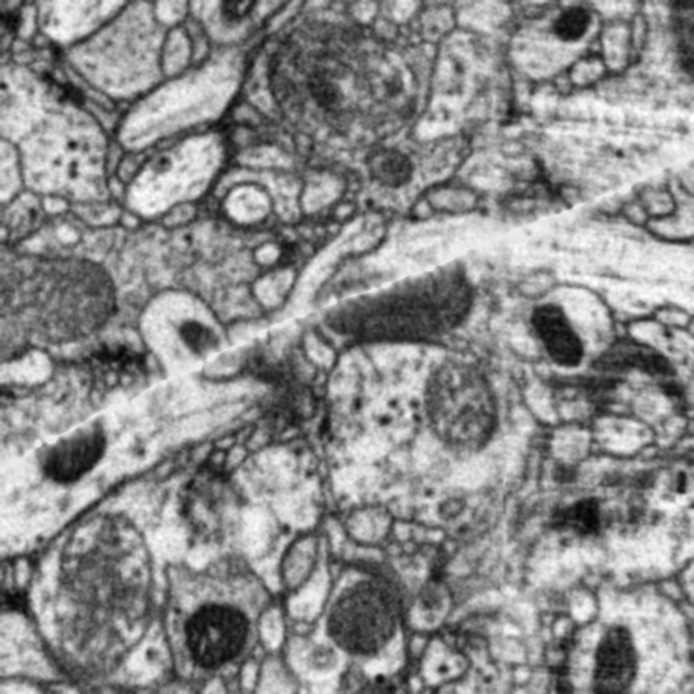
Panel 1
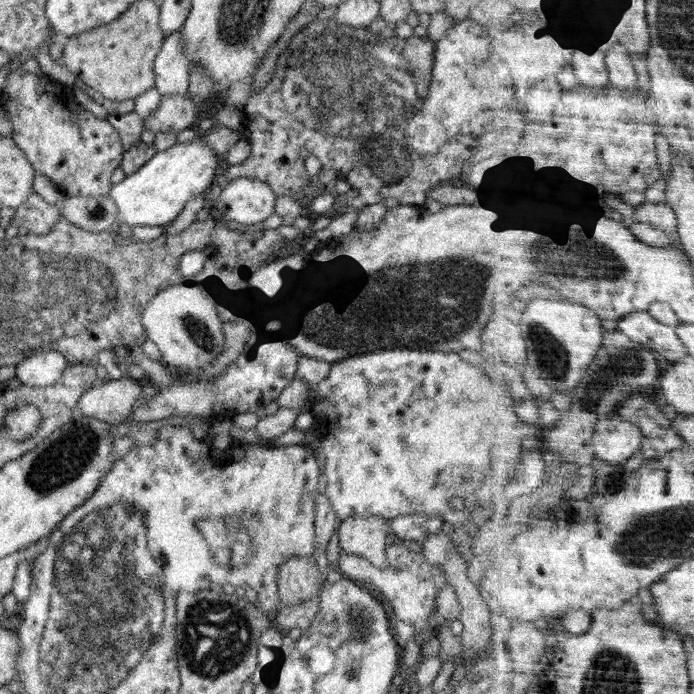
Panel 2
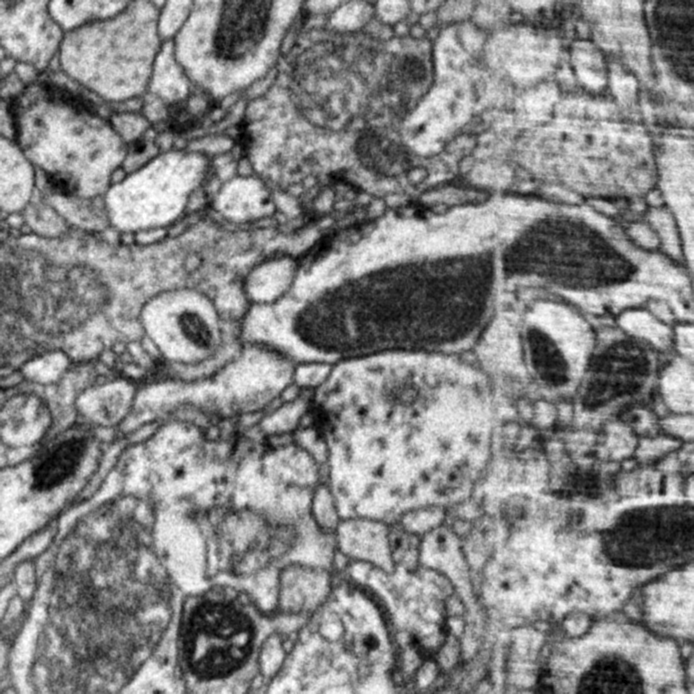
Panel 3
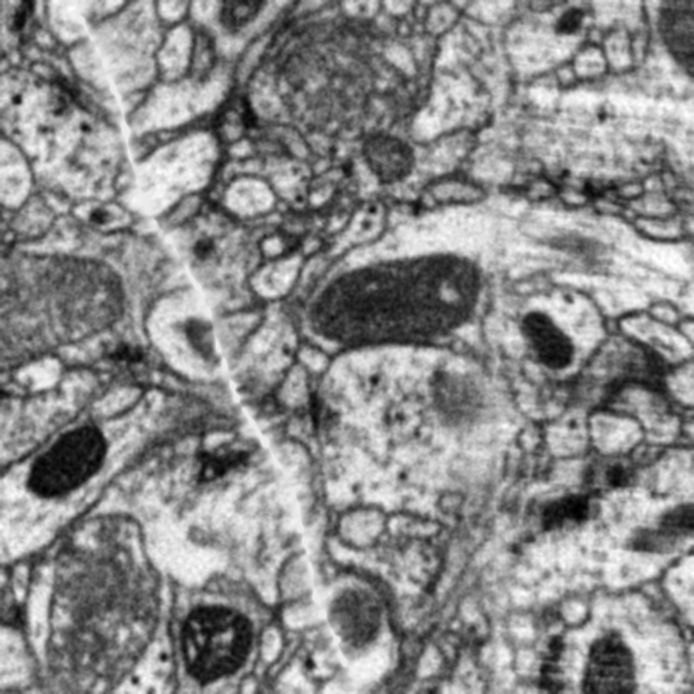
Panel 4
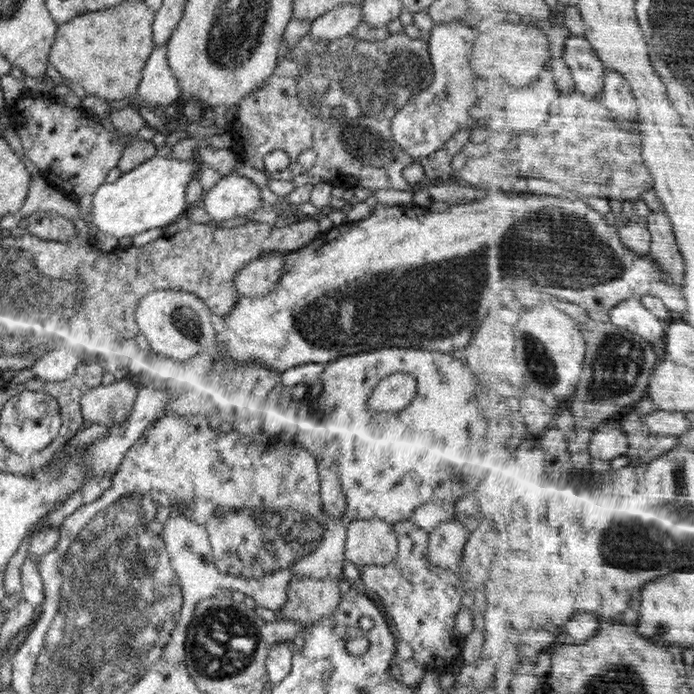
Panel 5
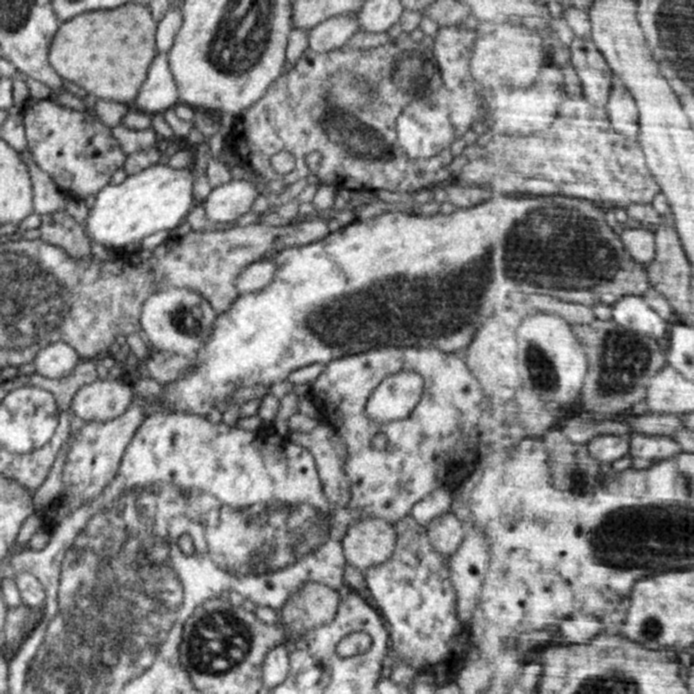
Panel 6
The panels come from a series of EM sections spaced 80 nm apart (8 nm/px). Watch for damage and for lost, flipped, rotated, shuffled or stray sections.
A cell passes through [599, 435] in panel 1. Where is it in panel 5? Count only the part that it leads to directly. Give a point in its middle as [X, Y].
[611, 443]

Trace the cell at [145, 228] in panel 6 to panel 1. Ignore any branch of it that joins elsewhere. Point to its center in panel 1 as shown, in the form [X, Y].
[183, 174]

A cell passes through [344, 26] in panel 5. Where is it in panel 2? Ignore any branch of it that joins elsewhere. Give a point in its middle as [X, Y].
[361, 12]

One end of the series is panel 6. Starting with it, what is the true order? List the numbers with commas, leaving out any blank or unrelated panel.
6, 5, 3, 2, 4, 1

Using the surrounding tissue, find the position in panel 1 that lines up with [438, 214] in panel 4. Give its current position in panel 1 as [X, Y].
[435, 222]

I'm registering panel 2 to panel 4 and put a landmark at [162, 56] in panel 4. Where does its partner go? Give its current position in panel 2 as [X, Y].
[164, 61]

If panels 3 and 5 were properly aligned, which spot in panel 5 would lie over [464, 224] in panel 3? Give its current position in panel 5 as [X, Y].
[459, 222]

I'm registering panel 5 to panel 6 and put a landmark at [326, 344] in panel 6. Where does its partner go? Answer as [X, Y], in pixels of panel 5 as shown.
[321, 342]

